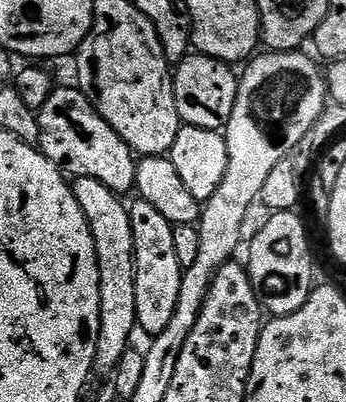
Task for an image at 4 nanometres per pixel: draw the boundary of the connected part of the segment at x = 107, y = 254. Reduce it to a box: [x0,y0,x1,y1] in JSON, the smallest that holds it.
[71,177,137,375]

